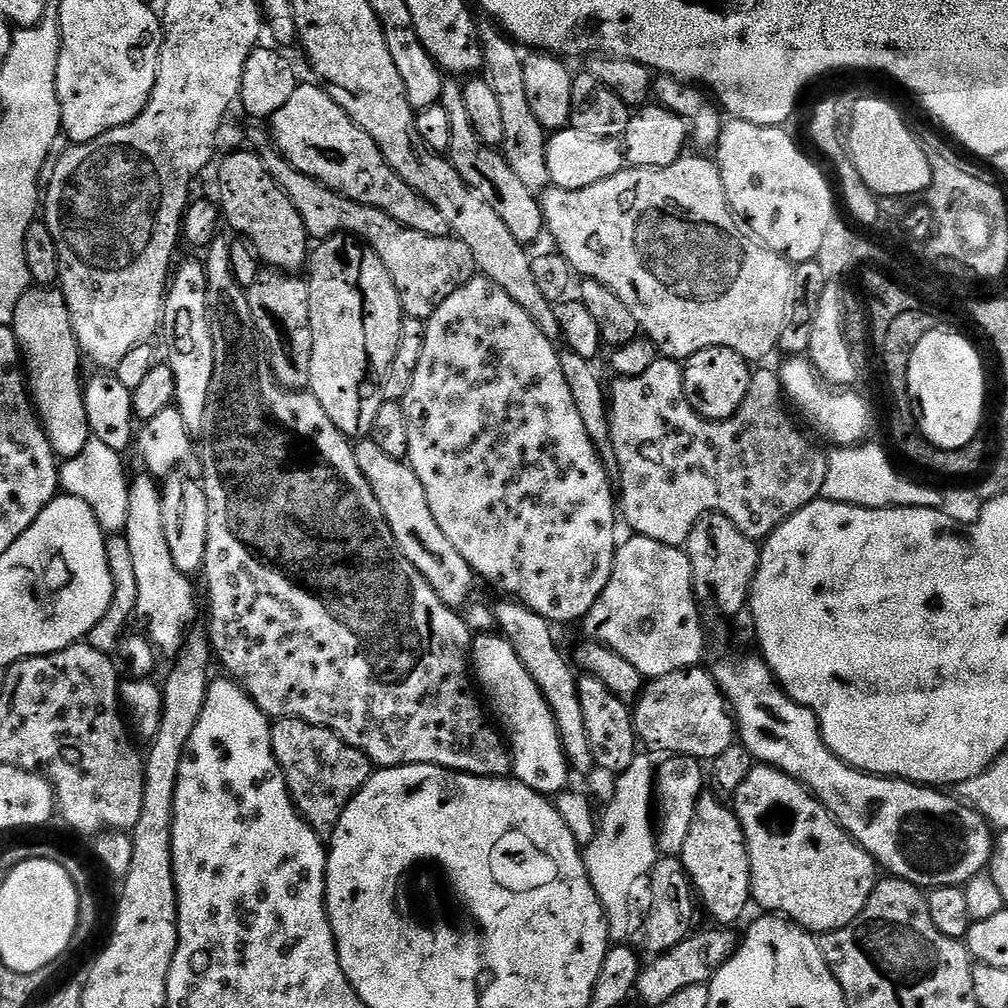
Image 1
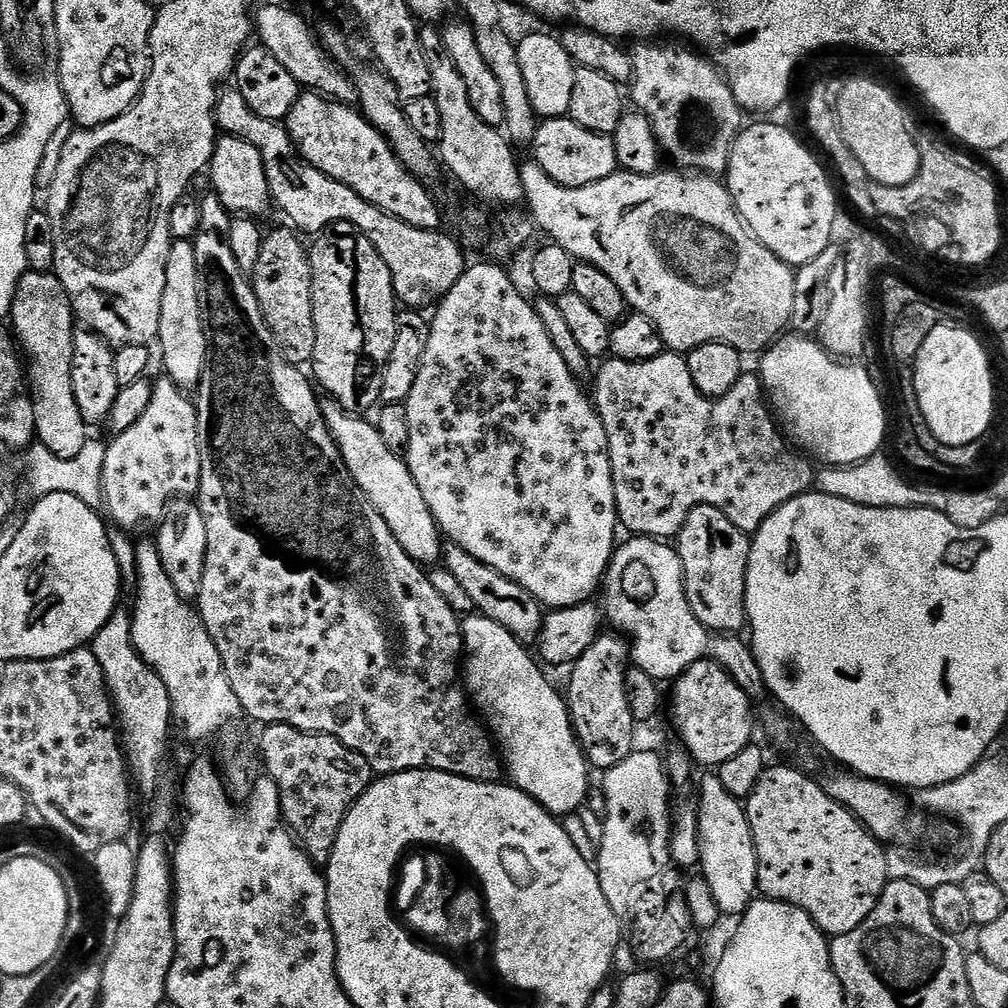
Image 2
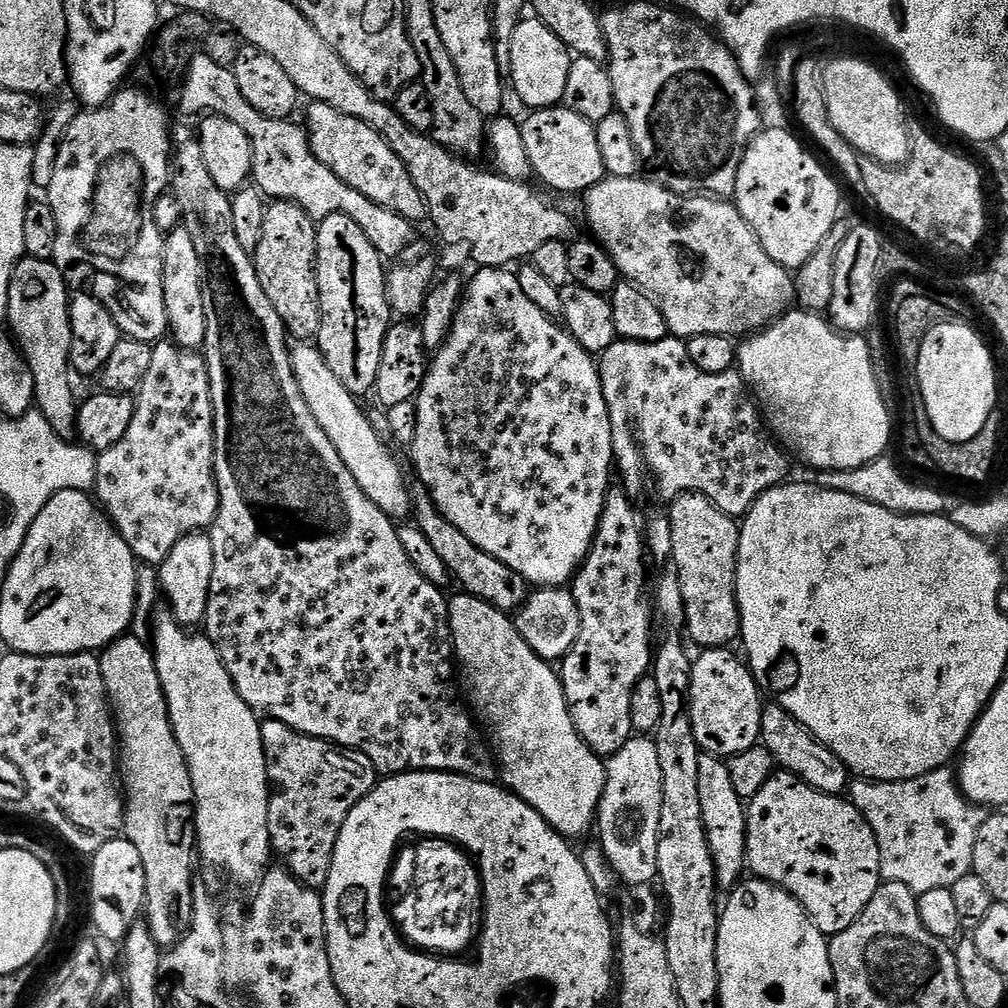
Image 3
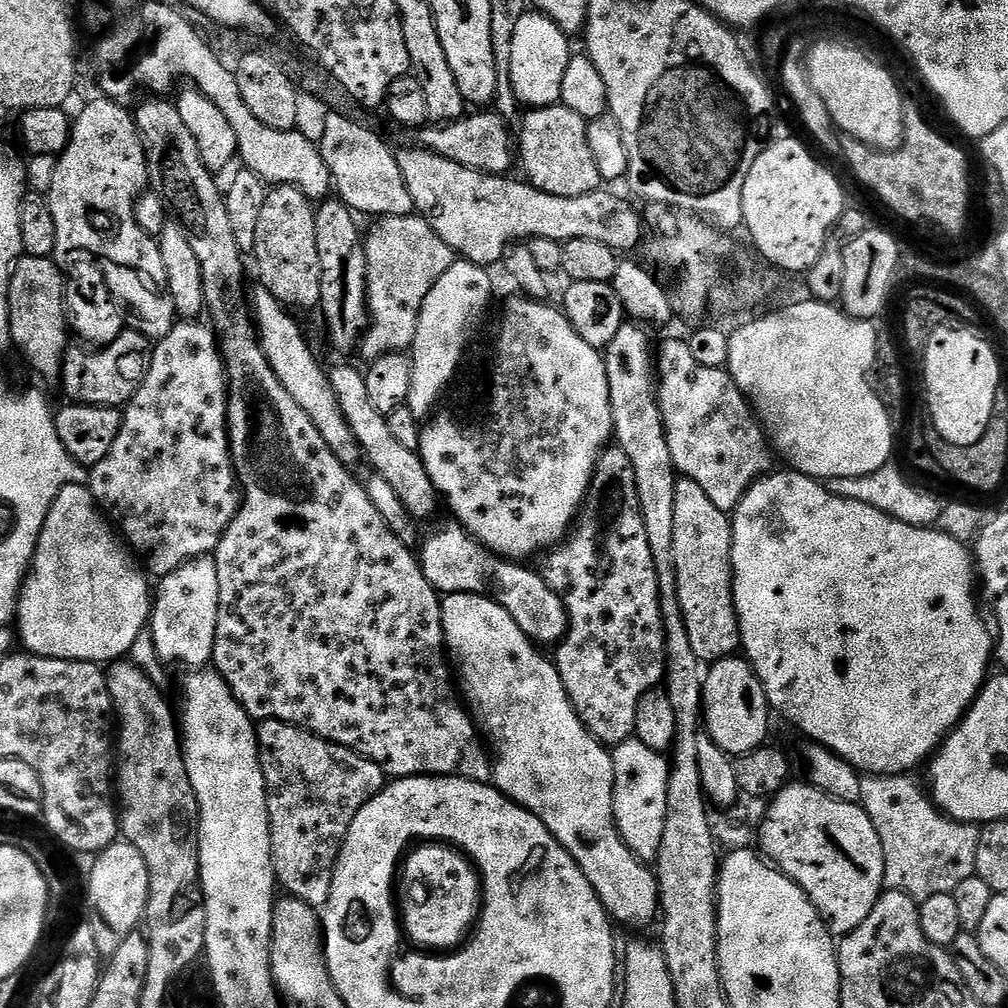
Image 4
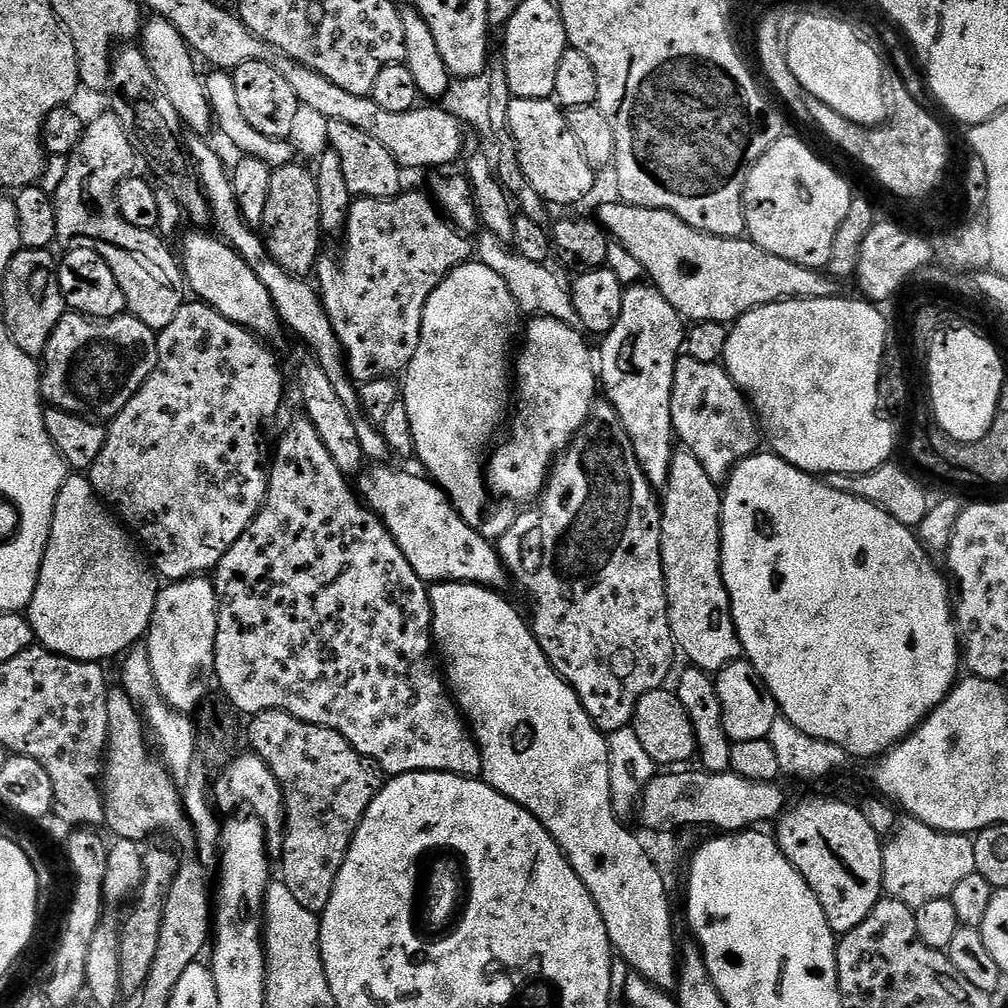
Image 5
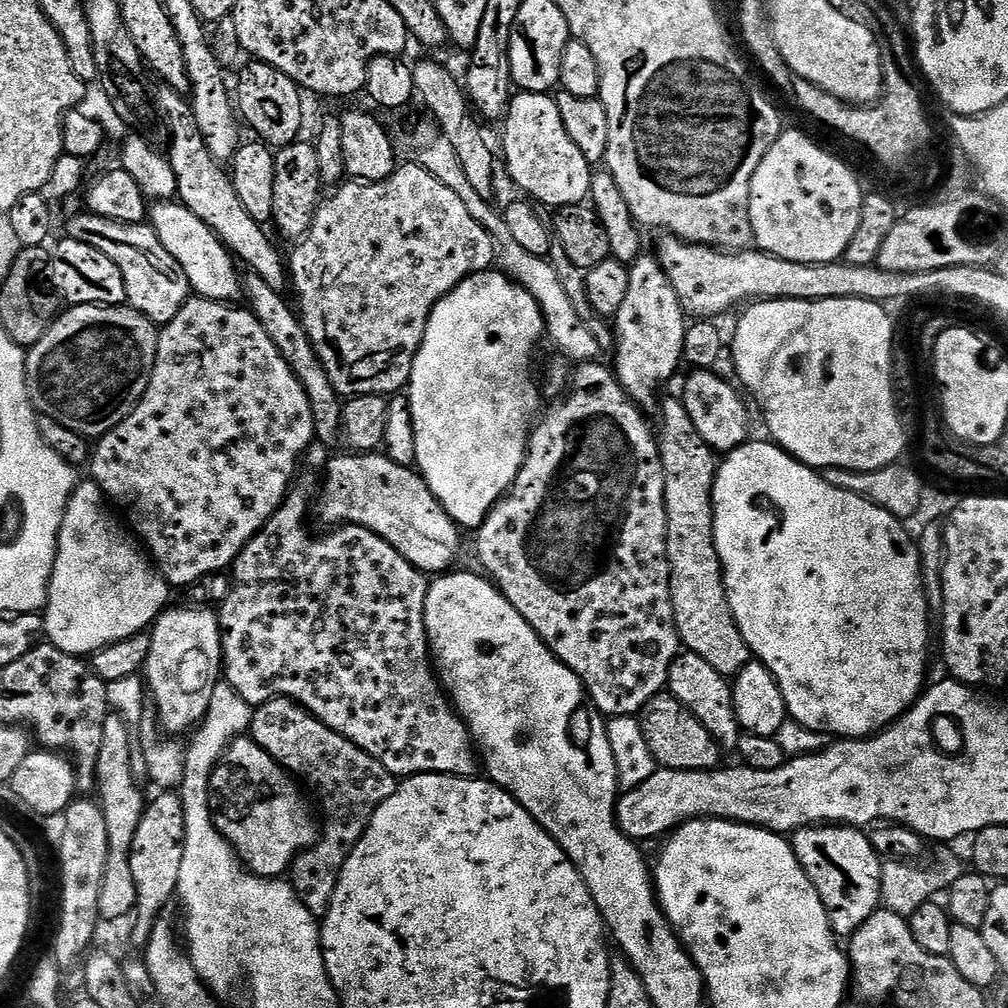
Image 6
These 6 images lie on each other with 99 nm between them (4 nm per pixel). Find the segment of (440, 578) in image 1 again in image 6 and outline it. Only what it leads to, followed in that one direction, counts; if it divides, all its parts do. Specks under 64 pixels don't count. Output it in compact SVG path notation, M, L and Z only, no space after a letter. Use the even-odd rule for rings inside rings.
M156 202L150 208L150 226L156 231L156 237L161 246L174 258L177 269L186 274L188 287L201 300L219 300L221 302L236 302L242 296L242 276L238 269L237 261L231 252L224 247L223 242L198 218L198 214L190 214L187 206L179 202Z

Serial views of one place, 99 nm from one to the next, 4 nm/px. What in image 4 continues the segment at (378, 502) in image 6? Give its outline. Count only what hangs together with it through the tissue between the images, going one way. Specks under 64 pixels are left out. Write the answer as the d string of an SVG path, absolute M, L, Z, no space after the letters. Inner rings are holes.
M444 524L432 537L423 541L418 552L420 568L426 574L430 586L441 594L474 592L490 594L491 599L503 606L518 622L518 630L526 634L537 646L555 646L568 632L568 611L564 599L544 581L543 575L532 566L503 559L484 547L468 534L461 524Z

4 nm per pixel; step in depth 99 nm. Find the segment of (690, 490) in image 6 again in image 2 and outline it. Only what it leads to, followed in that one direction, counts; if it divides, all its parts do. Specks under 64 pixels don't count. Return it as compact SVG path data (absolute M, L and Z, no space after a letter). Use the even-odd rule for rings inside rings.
M703 504L690 510L682 530L674 537L674 547L682 558L684 589L694 618L712 632L743 633L748 619L746 578L752 549L749 533L738 530L722 510Z

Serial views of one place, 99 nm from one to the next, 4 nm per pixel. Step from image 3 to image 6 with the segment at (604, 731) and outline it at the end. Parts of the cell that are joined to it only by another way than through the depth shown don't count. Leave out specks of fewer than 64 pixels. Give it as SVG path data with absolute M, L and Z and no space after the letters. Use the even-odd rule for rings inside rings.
M601 362L577 363L570 372L570 383L567 385L564 397L545 414L540 420L540 425L531 429L528 438L528 451L524 453L524 463L520 466L520 473L516 475L516 480L512 483L507 493L496 501L496 505L489 512L487 518L481 522L480 527L475 529L476 536L476 556L480 559L480 564L485 568L487 579L493 581L500 593L510 602L510 606L514 606L514 610L518 610L518 614L522 614L522 618L526 618L529 626L544 639L544 645L553 652L558 659L570 670L574 670L574 674L578 674L578 678L584 683L587 695L590 697L591 703L594 705L597 713L603 714L608 718L617 716L636 716L641 708L646 706L646 702L650 702L654 697L661 695L665 691L668 682L668 671L670 666L676 661L677 656L681 655L682 645L680 643L680 632L676 629L676 619L674 618L674 606L672 605L672 571L670 570L670 562L668 561L668 523L666 522L666 498L664 497L664 471L660 465L660 452L656 449L653 429L644 422L643 416L640 414L641 409L629 399L624 392L623 386L616 378L615 371L611 367L608 368Z

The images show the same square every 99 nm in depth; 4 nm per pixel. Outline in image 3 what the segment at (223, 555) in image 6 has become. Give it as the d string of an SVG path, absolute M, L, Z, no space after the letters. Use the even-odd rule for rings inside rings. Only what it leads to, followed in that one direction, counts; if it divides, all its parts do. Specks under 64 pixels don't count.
M165 338L153 347L150 358L150 371L146 373L146 378L142 382L140 391L135 393L136 409L134 410L134 422L130 422L130 430L122 434L122 442L118 442L109 452L99 453L96 457L96 486L94 489L95 499L99 507L103 509L109 520L116 526L117 532L130 546L130 550L135 554L137 561L141 565L158 566L166 562L166 558L174 546L189 534L200 534L211 529L212 523L216 520L216 515L220 509L220 499L218 498L218 482L214 470L214 454L216 450L216 434L214 432L214 414L212 413L212 399L210 398L210 374L204 361L203 355L199 351L181 348L179 344L171 339Z

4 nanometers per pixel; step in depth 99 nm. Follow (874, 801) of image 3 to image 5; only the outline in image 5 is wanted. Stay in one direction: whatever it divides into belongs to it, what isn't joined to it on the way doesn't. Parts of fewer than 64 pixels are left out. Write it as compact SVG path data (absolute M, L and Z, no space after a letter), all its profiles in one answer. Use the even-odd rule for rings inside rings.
M904 818L884 844L884 892L913 910L926 902L947 900L954 886L976 872L975 839L959 832L935 832L920 820Z

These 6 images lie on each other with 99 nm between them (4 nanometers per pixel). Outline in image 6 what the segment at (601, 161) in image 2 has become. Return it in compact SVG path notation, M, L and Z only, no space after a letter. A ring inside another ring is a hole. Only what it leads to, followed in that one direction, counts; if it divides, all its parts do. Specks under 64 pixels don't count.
M517 91L508 101L508 111L502 121L502 139L502 164L504 160L509 178L525 192L521 192L525 197L541 200L552 210L584 204L589 199L594 168L582 158L582 150L574 146L574 138L566 134L555 95Z

